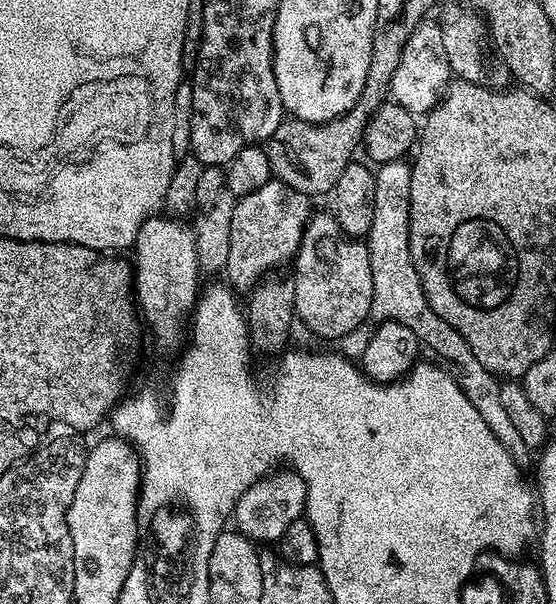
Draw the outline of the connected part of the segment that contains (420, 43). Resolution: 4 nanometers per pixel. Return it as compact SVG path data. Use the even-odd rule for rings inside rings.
M440 22L420 23L415 33L407 37L407 45L403 45L403 57L399 57L399 69L395 69L395 77L391 77L389 93L392 102L407 109L415 117L424 117L440 103L450 82L451 72L447 61L447 49L443 49Z

